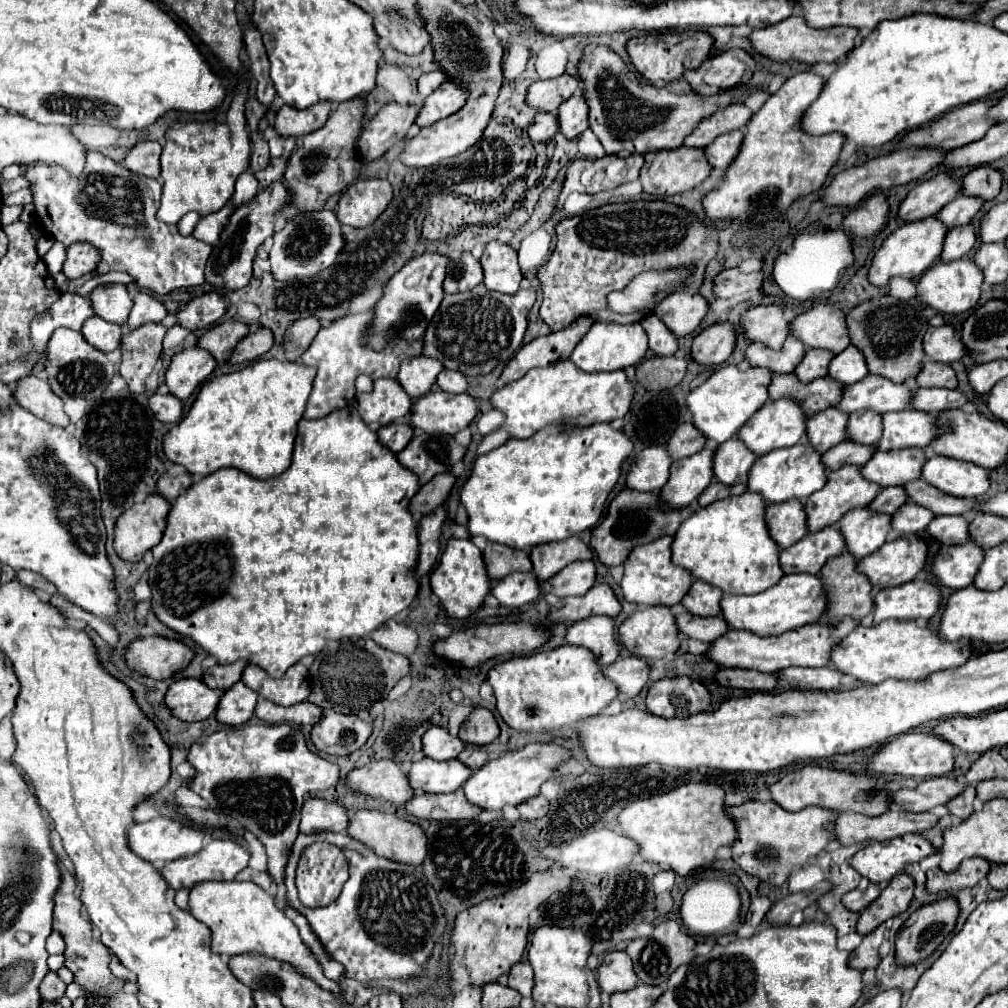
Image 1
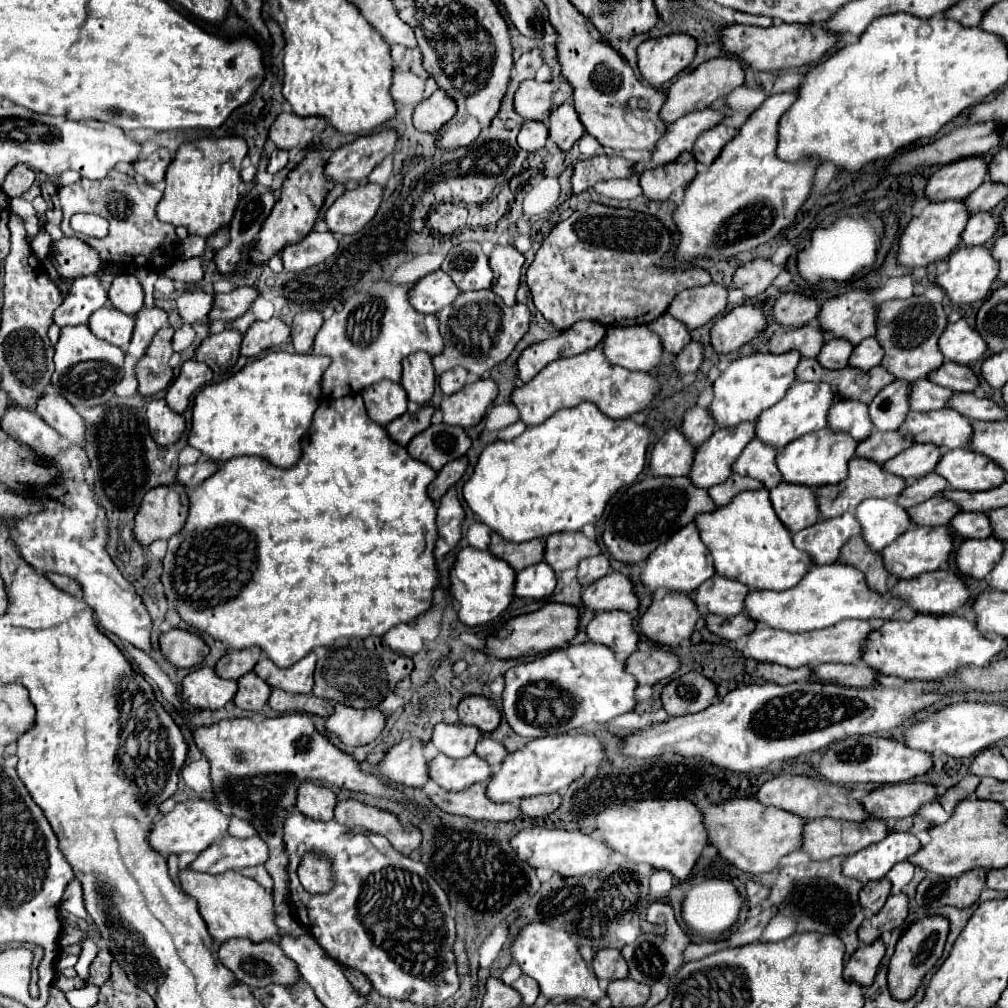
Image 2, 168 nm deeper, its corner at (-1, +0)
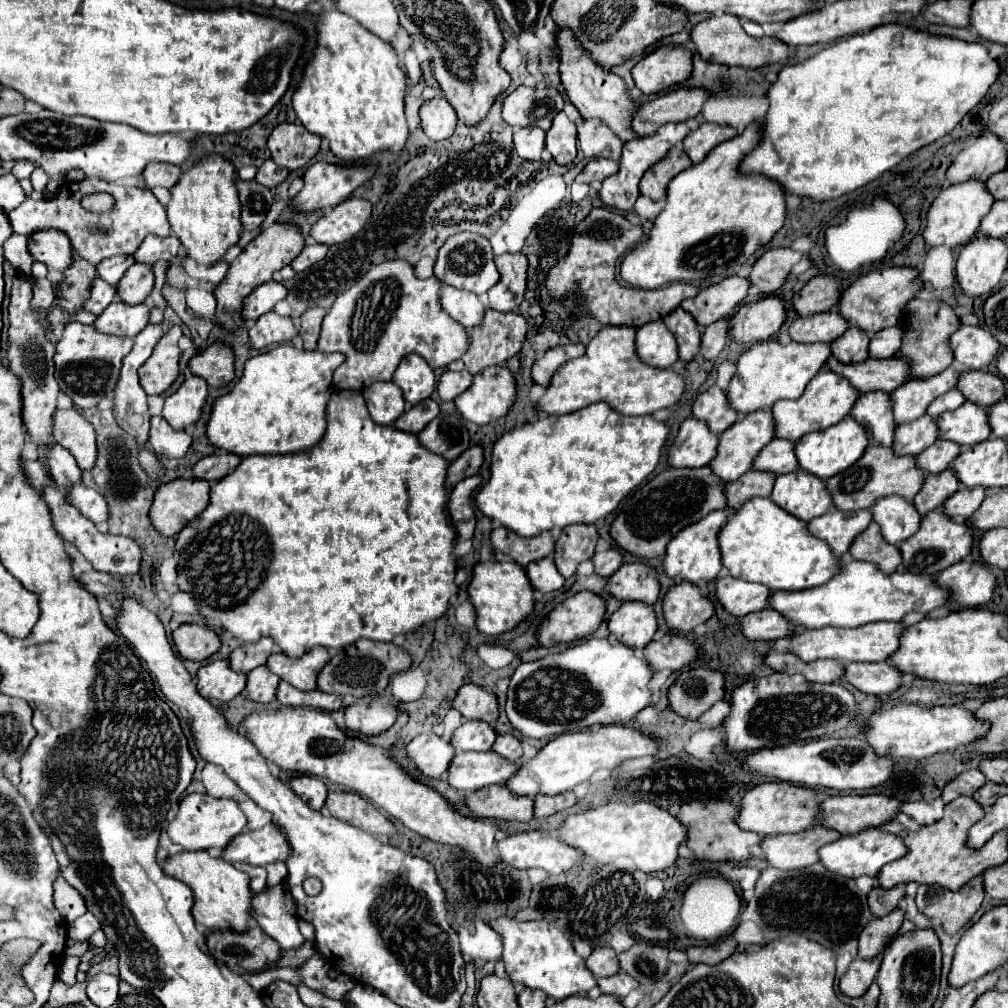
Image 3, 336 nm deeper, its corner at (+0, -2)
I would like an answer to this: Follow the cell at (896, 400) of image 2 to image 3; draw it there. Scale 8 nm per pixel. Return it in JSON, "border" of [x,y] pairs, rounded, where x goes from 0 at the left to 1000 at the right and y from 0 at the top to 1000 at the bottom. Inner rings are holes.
{"border":[[[938,365],[937,369],[925,373],[925,375],[905,375],[897,379],[893,385],[889,385],[883,391],[883,401],[885,401],[885,411],[889,421],[905,419],[913,413],[919,411],[921,401],[931,395],[933,391],[944,387],[950,377],[950,367],[948,365]]]}

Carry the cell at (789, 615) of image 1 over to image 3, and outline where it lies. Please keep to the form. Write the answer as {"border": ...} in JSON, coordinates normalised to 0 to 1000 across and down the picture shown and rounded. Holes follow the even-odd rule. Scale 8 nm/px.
{"border":[[[837,556],[833,567],[825,571],[819,579],[792,585],[792,587],[764,587],[762,601],[774,607],[782,617],[798,623],[849,623],[861,617],[883,615],[893,617],[901,607],[921,609],[923,605],[940,597],[940,585],[931,583],[925,571],[907,571],[905,567],[887,567],[883,571],[875,569],[863,558]]]}

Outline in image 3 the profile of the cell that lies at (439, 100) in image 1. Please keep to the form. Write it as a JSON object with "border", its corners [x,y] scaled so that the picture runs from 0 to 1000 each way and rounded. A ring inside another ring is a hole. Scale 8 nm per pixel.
{"border":[[[433,95],[417,105],[417,125],[427,139],[442,139],[452,125],[452,111],[448,103]]]}

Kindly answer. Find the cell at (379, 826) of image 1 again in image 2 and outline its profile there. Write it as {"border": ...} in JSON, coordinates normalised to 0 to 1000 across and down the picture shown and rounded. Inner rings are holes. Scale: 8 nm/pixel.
{"border":[[[356,794],[334,796],[332,813],[342,819],[362,819],[364,823],[382,829],[394,845],[408,845],[418,837],[418,823],[408,815],[396,815],[392,808],[364,800]]]}

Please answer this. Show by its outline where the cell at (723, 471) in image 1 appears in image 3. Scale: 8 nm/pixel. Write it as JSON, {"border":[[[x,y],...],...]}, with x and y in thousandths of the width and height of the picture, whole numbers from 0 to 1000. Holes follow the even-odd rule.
{"border":[[[772,435],[762,438],[760,444],[756,444],[746,458],[746,466],[768,468],[770,472],[782,470],[790,466],[790,462],[792,460],[788,460],[788,440],[784,440],[784,437]]]}

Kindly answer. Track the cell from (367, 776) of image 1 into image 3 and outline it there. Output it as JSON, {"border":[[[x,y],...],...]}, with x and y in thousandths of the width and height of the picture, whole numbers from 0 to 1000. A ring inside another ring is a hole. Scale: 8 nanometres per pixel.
{"border":[[[415,728],[401,744],[421,772],[437,772],[450,750],[450,742],[433,728]]]}

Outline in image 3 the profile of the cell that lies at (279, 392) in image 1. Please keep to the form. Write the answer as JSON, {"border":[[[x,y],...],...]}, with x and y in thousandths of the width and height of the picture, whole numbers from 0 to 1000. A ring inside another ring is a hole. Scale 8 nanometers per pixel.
{"border":[[[276,343],[268,349],[256,351],[244,359],[240,375],[232,381],[232,385],[216,393],[210,401],[208,415],[204,419],[204,435],[212,444],[220,444],[234,452],[248,450],[292,450],[300,446],[308,446],[313,442],[321,431],[323,417],[323,401],[327,397],[327,379],[329,369],[341,359],[339,351],[321,351],[315,347],[294,347],[290,343]]]}

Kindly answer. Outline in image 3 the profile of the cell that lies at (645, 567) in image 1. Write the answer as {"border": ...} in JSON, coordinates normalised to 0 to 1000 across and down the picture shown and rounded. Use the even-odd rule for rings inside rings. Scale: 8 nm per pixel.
{"border":[[[724,506],[706,508],[704,512],[700,512],[700,516],[694,516],[692,520],[685,520],[683,524],[677,524],[677,528],[673,528],[673,532],[669,532],[669,536],[665,536],[665,540],[661,544],[661,552],[657,556],[659,569],[663,573],[683,575],[687,579],[694,579],[694,577],[708,575],[712,571],[714,563],[716,563],[710,530],[716,524],[716,520],[722,516],[724,510],[726,510]]]}

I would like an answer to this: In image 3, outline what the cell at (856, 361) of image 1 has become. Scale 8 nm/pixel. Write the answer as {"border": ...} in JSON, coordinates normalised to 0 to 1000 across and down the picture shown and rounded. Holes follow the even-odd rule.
{"border":[[[893,323],[879,325],[879,327],[873,327],[873,329],[865,331],[863,333],[863,349],[861,349],[861,353],[867,355],[867,357],[885,355],[893,345],[895,331],[897,331],[897,327]]]}

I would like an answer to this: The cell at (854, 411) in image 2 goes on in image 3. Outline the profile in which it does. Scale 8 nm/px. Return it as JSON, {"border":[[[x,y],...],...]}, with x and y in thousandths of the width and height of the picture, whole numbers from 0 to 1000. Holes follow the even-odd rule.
{"border":[[[859,389],[851,393],[843,413],[847,413],[853,423],[863,425],[863,440],[885,440],[889,421],[883,413],[883,395],[879,389]]]}

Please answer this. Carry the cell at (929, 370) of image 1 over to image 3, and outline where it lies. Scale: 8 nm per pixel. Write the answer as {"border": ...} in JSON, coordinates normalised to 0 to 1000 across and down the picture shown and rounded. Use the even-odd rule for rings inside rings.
{"border":[[[954,367],[948,385],[956,391],[958,397],[974,405],[988,401],[996,393],[994,375],[980,371],[978,367]]]}

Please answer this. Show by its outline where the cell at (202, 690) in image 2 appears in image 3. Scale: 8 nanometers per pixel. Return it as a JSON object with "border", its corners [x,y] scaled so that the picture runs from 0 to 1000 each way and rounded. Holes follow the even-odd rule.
{"border":[[[226,655],[206,657],[194,667],[194,681],[204,694],[228,696],[242,685],[244,669],[230,667]]]}

